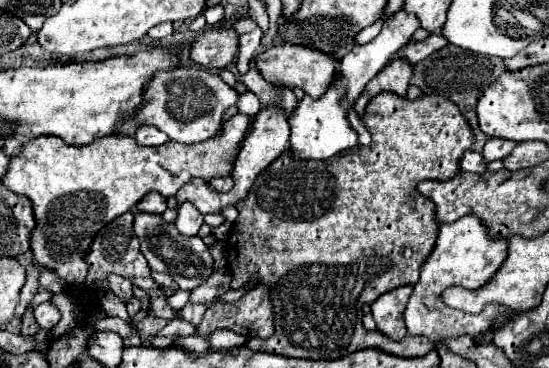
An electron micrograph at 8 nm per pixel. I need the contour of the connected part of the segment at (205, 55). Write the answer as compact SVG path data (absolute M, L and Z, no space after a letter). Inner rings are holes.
M210 28L200 34L190 48L190 58L204 68L224 70L228 64L234 62L238 54L238 32L236 30L218 30Z

